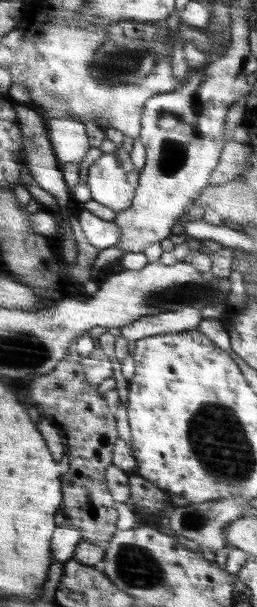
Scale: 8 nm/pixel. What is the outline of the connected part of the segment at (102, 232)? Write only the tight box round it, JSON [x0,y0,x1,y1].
[76,208,121,250]

